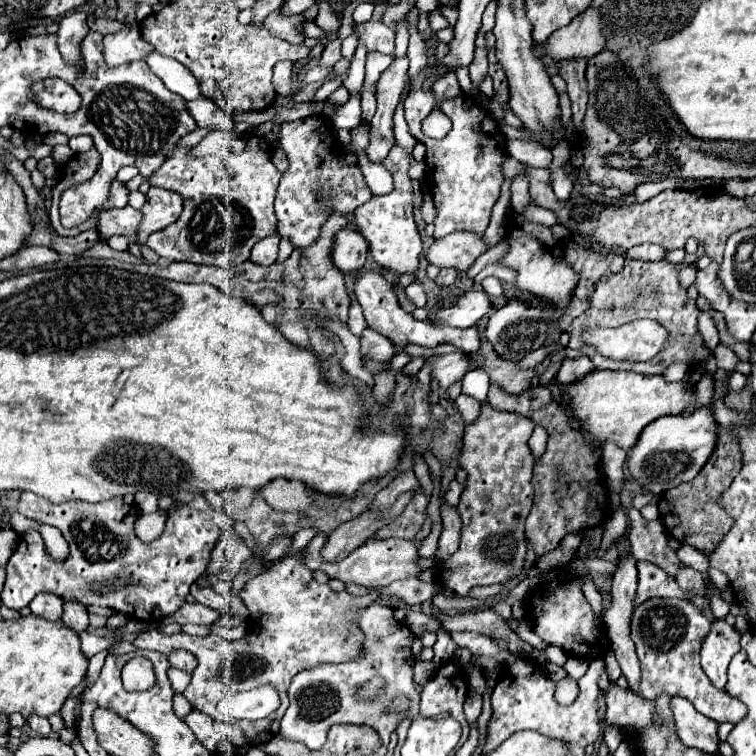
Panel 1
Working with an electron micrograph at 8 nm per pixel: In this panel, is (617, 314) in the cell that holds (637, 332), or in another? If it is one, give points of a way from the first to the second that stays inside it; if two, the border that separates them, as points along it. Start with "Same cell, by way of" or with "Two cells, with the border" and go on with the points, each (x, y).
Two cells, with the border (621, 326), (625, 325), (626, 323), (629, 323)

